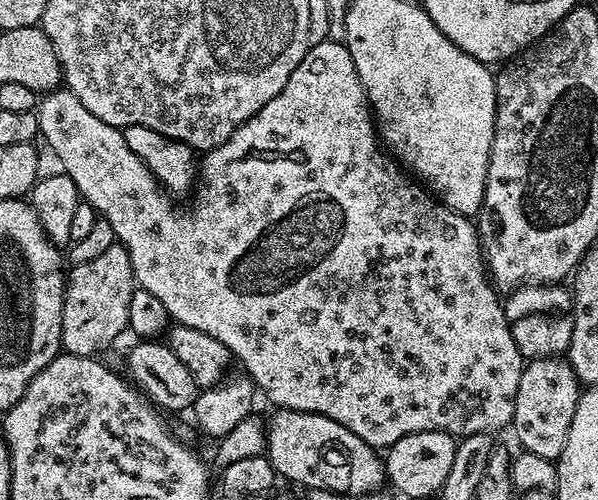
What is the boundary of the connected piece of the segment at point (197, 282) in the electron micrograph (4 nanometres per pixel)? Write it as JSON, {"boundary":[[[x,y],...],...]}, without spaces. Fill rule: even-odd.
{"boundary":[[[325,41],[314,45],[314,49],[302,57],[298,69],[290,73],[290,81],[282,85],[282,93],[266,101],[266,105],[262,105],[262,109],[258,109],[258,113],[245,121],[225,143],[199,160],[198,183],[201,187],[195,188],[196,196],[189,211],[176,212],[168,204],[169,196],[162,193],[150,169],[133,153],[130,145],[126,145],[123,130],[94,117],[94,113],[90,113],[72,91],[57,89],[47,92],[39,100],[35,113],[40,122],[40,135],[48,142],[45,143],[47,150],[53,151],[58,161],[62,161],[64,174],[74,181],[81,200],[90,204],[97,216],[104,218],[110,229],[114,229],[116,243],[127,249],[139,290],[154,293],[179,326],[193,327],[222,341],[229,356],[245,367],[241,368],[252,380],[255,390],[269,404],[277,403],[275,406],[280,409],[309,411],[330,417],[330,421],[338,421],[338,425],[350,429],[350,433],[362,437],[362,441],[377,449],[392,447],[410,433],[445,431],[463,437],[496,433],[499,427],[507,428],[511,424],[518,381],[526,360],[518,345],[514,345],[506,307],[492,285],[475,222],[469,216],[451,211],[419,182],[409,178],[401,164],[382,146],[358,69],[354,69],[354,61],[343,42]]]}

